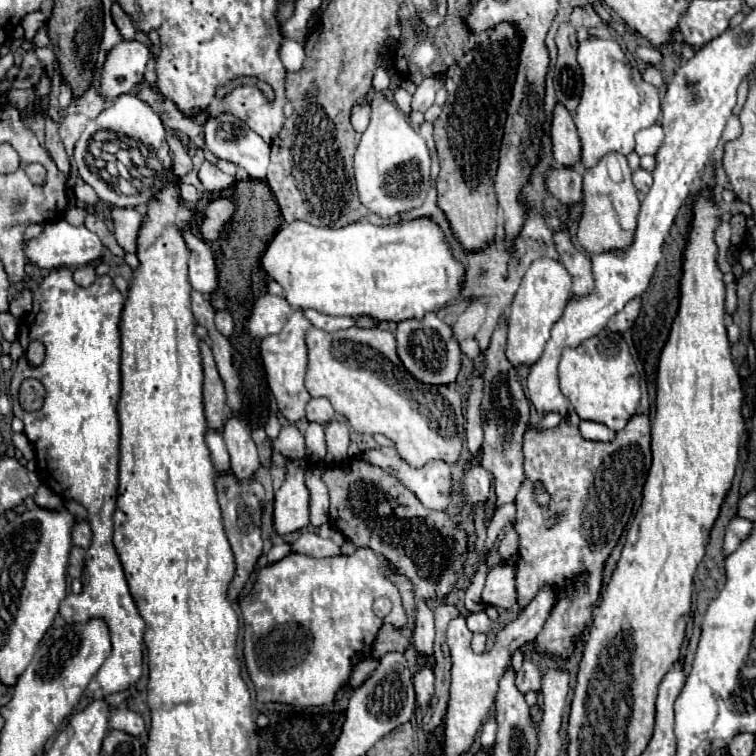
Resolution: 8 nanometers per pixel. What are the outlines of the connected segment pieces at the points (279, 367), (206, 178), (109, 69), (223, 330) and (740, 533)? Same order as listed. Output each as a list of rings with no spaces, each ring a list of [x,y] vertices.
[[[295,311],[279,333],[267,335],[261,341],[261,357],[263,357],[263,365],[265,365],[269,389],[271,389],[271,393],[277,399],[279,411],[291,423],[295,423],[301,417],[305,417],[305,405],[311,399],[311,395],[307,393],[307,389],[303,385],[303,377],[305,377],[305,371],[307,371],[307,345],[305,345],[305,335],[307,335],[309,329],[311,329],[311,323],[303,315],[303,311]]]
[[[207,159],[201,163],[197,175],[199,175],[199,181],[203,183],[203,187],[207,191],[223,191],[223,189],[227,189],[235,181],[235,177],[225,175],[215,163],[211,163]]]
[[[121,41],[115,45],[105,61],[99,93],[113,101],[121,93],[129,93],[135,83],[143,79],[147,61],[151,59],[151,45],[141,41]]]
[[[217,311],[217,313],[215,313],[215,325],[217,325],[219,333],[221,333],[221,335],[225,335],[225,337],[231,337],[233,327],[235,327],[233,317],[231,317],[231,313],[229,313],[229,311]]]
[[[733,517],[725,529],[725,539],[723,539],[723,555],[731,555],[737,547],[739,541],[743,541],[751,531],[751,521],[743,517]]]

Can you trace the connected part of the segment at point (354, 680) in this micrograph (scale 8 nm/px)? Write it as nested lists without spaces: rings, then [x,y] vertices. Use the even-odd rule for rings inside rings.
[[[375,657],[359,661],[359,663],[357,663],[357,667],[355,667],[355,669],[353,669],[353,673],[351,673],[349,685],[351,685],[353,689],[357,689],[359,685],[363,685],[363,683],[373,675],[373,671],[377,669],[377,665],[379,665],[379,659],[375,659]]]

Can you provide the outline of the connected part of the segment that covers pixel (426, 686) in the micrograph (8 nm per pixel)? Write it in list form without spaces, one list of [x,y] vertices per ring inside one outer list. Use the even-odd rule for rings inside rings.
[[[423,667],[415,675],[415,693],[417,693],[417,703],[427,705],[431,695],[433,695],[433,667]]]

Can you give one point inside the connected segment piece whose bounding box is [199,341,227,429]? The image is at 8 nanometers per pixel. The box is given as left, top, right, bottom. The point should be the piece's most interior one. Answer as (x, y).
(214, 398)

